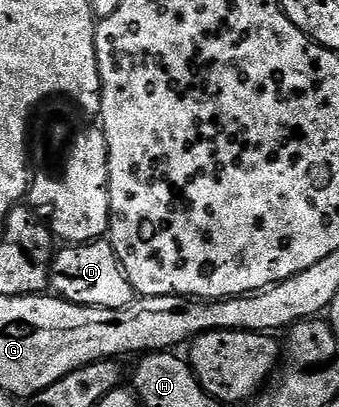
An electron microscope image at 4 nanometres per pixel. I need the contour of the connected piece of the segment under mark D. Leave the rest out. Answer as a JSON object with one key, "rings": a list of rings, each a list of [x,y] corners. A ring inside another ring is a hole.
{"rings":[[[101,239],[82,245],[69,244],[61,249],[64,250],[61,253],[59,250],[52,258],[50,285],[65,301],[103,309],[126,307],[133,301],[132,284],[128,282],[128,276],[124,274],[120,262],[116,260],[116,252],[111,241]]]}

